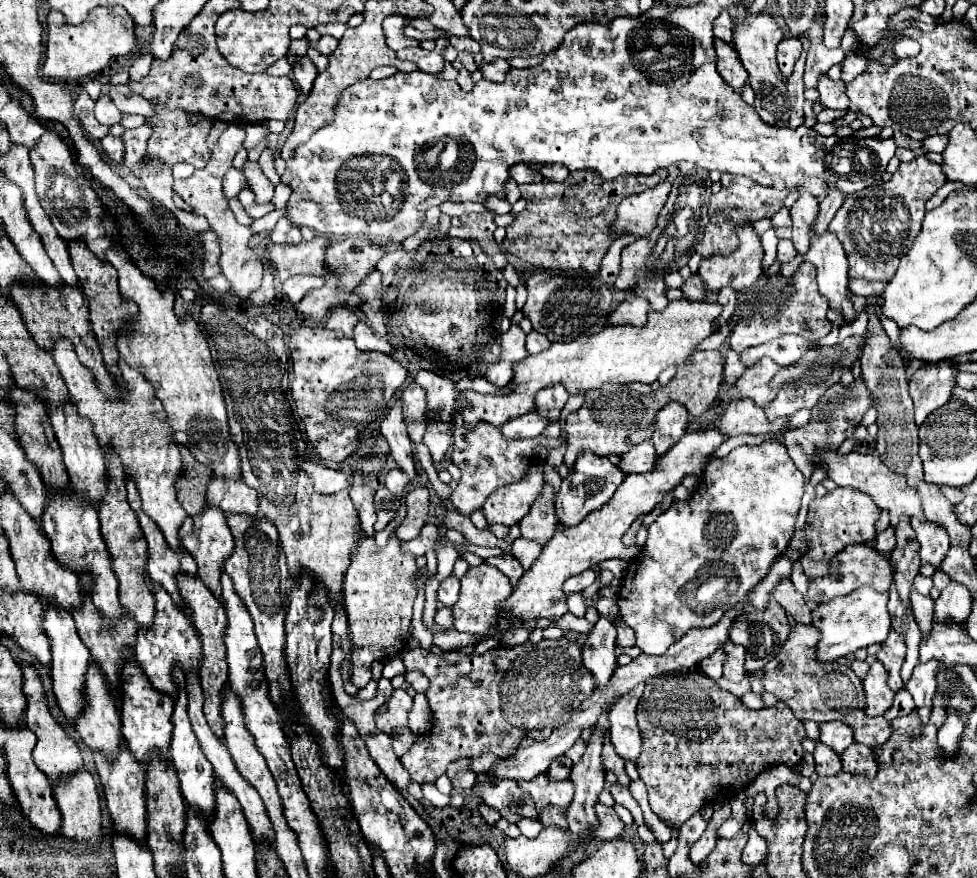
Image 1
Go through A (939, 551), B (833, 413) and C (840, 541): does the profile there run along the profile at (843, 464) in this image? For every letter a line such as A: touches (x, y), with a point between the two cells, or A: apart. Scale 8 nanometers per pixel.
A: touches (916, 518)
B: touches (829, 447)
C: touches (862, 492)

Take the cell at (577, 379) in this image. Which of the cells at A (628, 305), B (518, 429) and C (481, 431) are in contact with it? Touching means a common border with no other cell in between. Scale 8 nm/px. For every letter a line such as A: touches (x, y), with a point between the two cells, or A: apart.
A: touches (631, 324)
B: touches (518, 416)
C: touches (476, 424)

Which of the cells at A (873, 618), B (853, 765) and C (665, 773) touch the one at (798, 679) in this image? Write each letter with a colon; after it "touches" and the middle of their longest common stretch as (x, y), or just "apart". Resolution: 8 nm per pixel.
A: touches (815, 646)
B: touches (862, 743)
C: touches (791, 710)

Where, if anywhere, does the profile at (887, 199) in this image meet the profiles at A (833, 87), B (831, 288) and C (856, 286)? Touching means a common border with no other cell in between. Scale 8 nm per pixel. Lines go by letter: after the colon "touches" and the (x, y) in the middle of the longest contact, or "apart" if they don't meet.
A: apart
B: touches (843, 250)
C: touches (867, 279)

